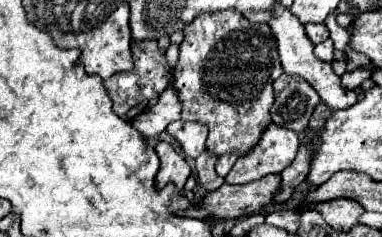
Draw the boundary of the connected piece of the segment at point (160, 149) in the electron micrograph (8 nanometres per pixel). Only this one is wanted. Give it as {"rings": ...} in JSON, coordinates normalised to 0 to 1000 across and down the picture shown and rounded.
{"rings":[[[416,599],[406,616],[406,641],[411,641],[416,675],[421,675],[421,709],[416,709],[411,743],[406,743],[411,802],[432,793],[437,776],[458,776],[474,802],[479,776],[490,768],[495,734],[500,734],[500,709],[484,684],[484,667],[474,650],[463,650],[437,599]]]}

